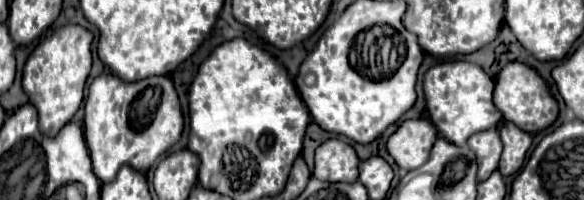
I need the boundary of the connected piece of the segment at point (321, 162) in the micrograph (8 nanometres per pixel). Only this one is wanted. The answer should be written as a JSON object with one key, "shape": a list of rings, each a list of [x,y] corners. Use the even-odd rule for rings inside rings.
{"shape":[[[328,139],[316,149],[314,177],[330,183],[354,183],[358,179],[358,163],[360,159],[348,143],[340,139]]]}

